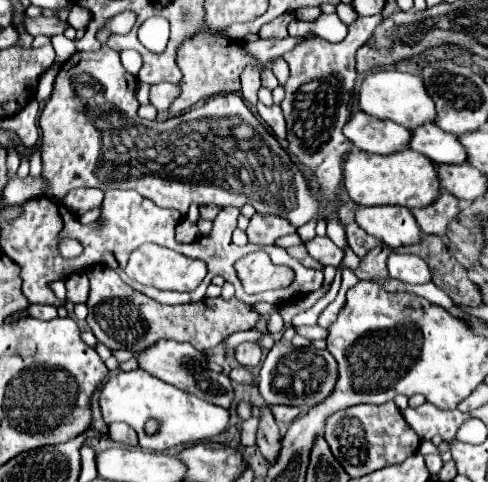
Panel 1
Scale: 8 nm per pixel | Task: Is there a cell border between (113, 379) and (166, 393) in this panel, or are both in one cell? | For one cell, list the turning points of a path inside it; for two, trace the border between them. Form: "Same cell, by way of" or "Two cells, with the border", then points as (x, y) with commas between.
Same cell, by way of (112, 393)

